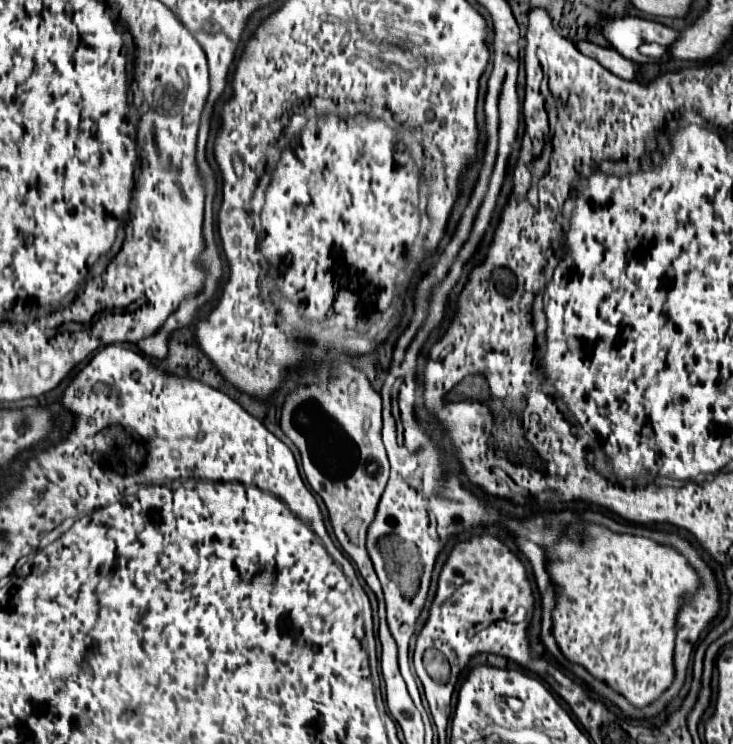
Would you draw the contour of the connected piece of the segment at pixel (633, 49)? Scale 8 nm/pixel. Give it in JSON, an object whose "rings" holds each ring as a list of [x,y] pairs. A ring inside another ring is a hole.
{"rings":[[[615,15],[613,19],[601,19],[601,31],[605,31],[605,39],[617,53],[635,63],[647,63],[647,57],[639,53],[639,45],[643,43],[671,45],[673,39],[677,39],[677,31],[661,23],[631,15],[625,17]]]}

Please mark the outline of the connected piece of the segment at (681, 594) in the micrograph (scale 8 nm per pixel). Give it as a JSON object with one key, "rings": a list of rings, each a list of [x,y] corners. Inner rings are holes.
{"rings":[[[597,525],[585,529],[571,527],[569,535],[555,549],[547,549],[547,555],[559,595],[553,611],[553,633],[563,655],[583,665],[591,675],[607,681],[633,705],[643,707],[655,701],[673,681],[675,615],[683,599],[691,595],[699,583],[693,567],[671,547],[657,545],[645,537],[617,535]]]}

